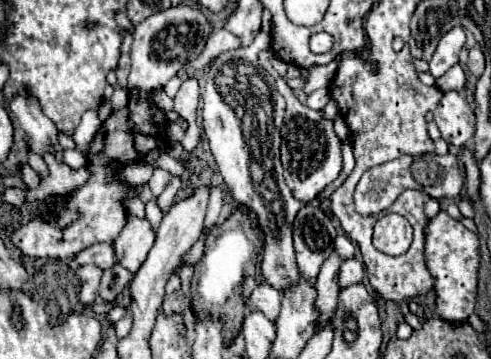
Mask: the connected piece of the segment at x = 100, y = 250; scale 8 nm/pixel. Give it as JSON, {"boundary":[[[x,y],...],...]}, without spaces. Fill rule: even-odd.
{"boundary":[[[96,243],[96,245],[80,251],[80,253],[70,261],[70,267],[76,269],[76,267],[86,265],[86,263],[94,263],[94,265],[98,265],[100,269],[110,269],[112,265],[116,265],[114,247],[112,247],[110,243]]]}

